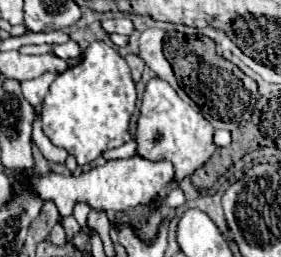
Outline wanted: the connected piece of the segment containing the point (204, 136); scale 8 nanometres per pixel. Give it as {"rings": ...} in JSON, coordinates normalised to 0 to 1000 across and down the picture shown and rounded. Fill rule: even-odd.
{"rings":[[[544,300],[523,323],[502,393],[502,447],[488,463],[480,603],[530,626],[580,626],[580,619],[609,626],[623,650],[616,704],[644,712],[687,665],[722,650],[765,595],[772,572],[758,556],[758,518],[765,518],[758,486],[715,440],[701,440],[673,401],[658,401],[594,315]]]}

